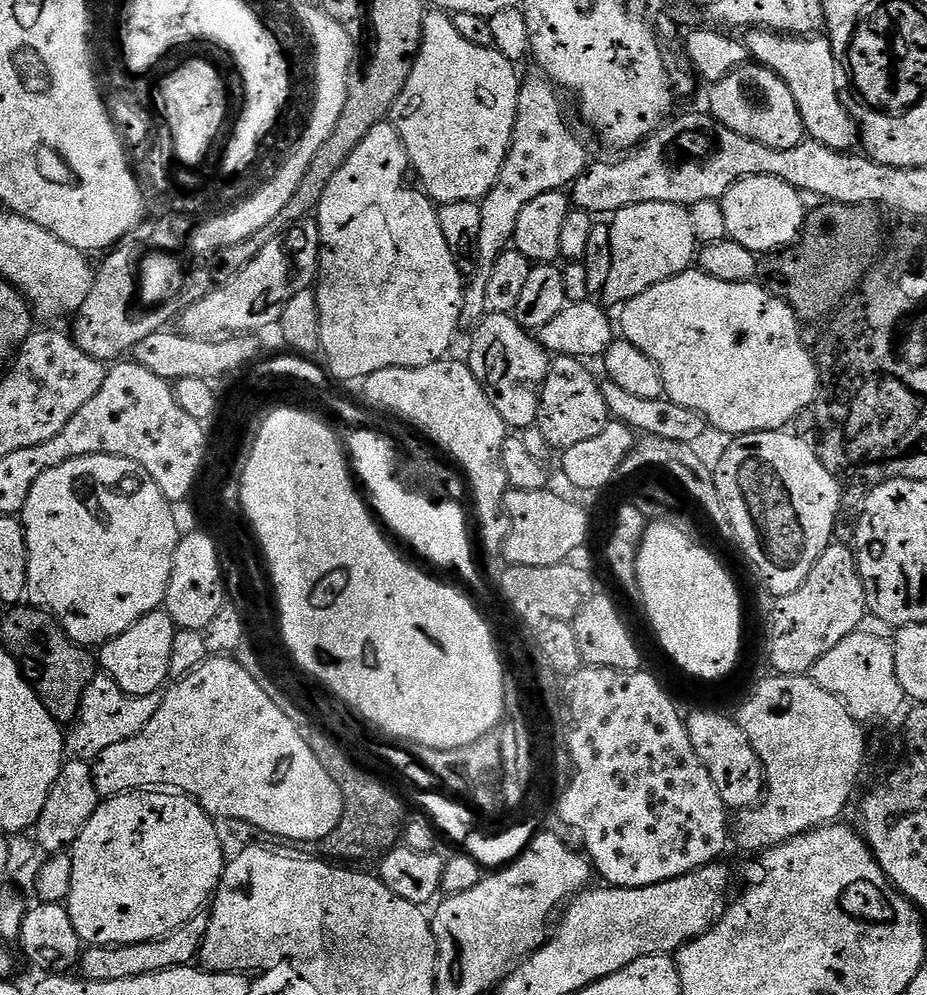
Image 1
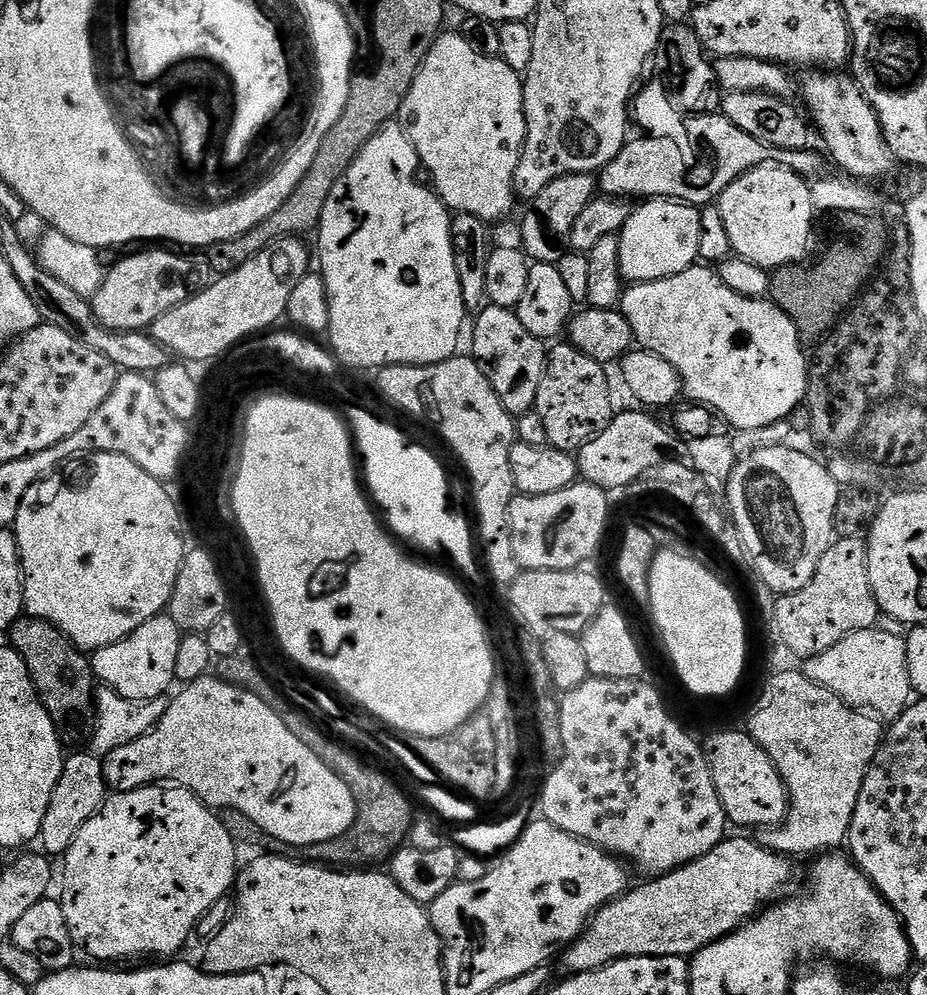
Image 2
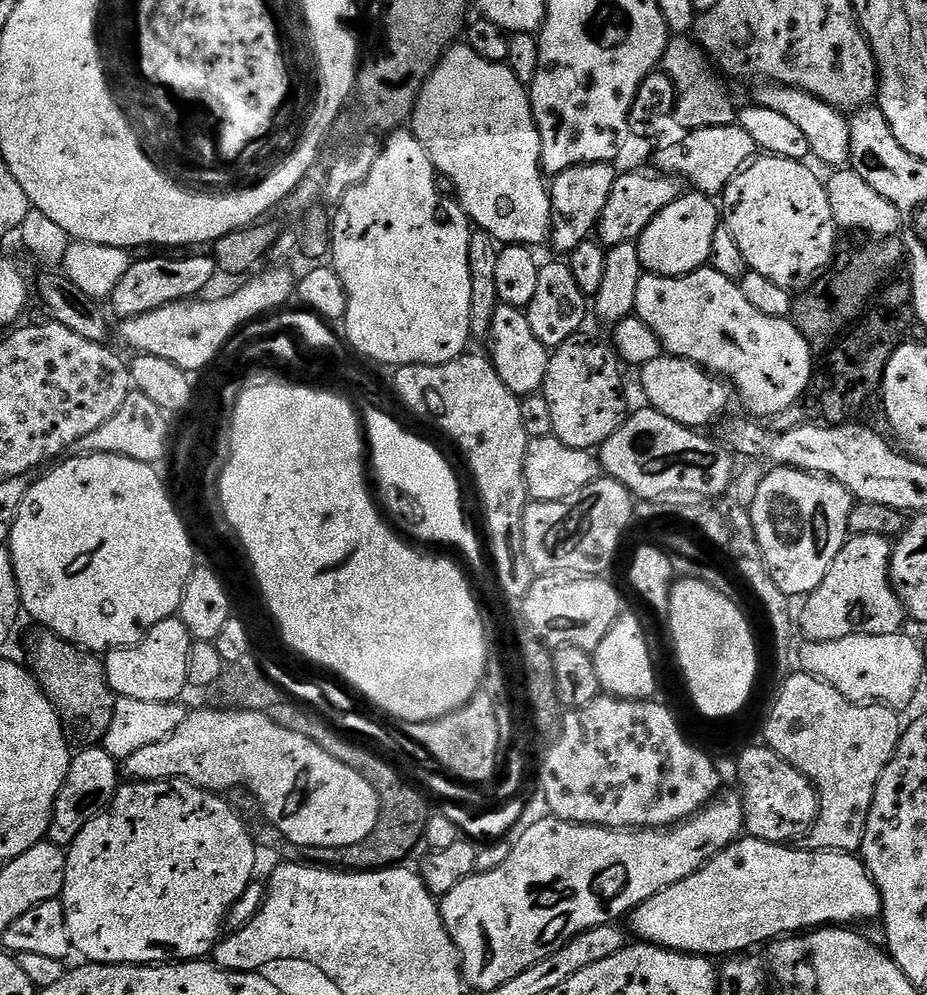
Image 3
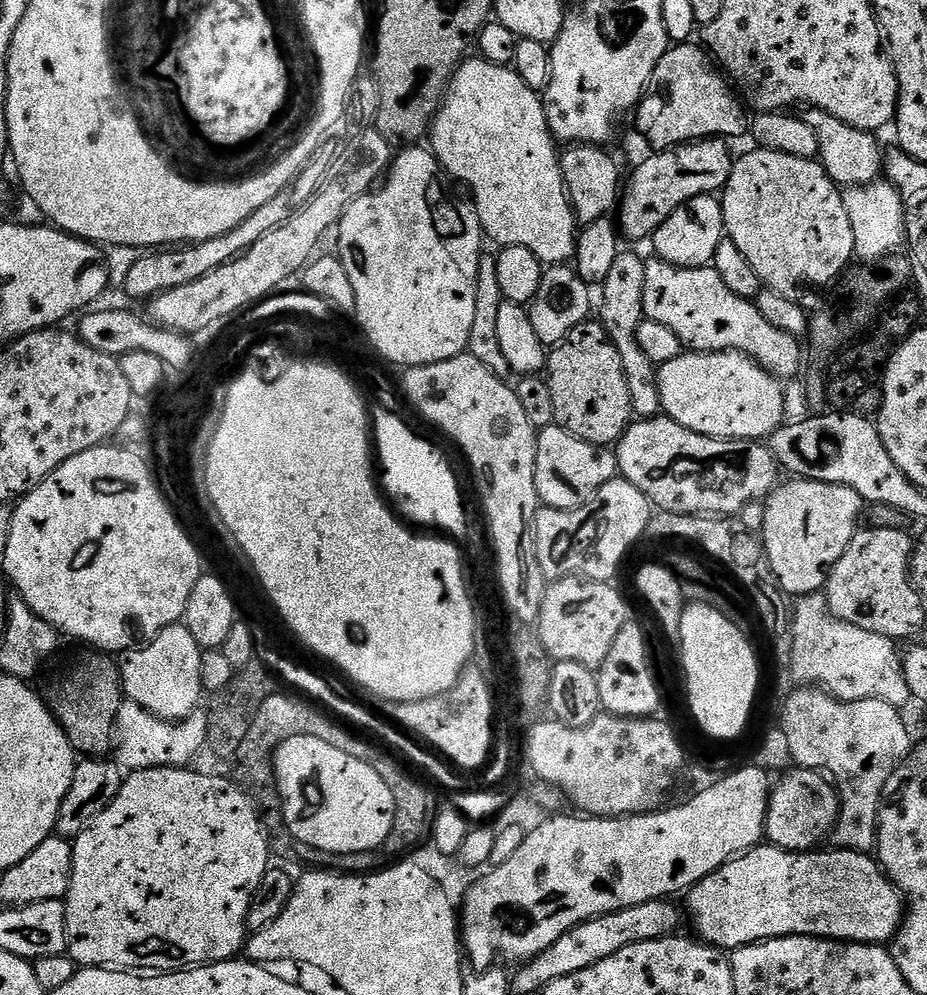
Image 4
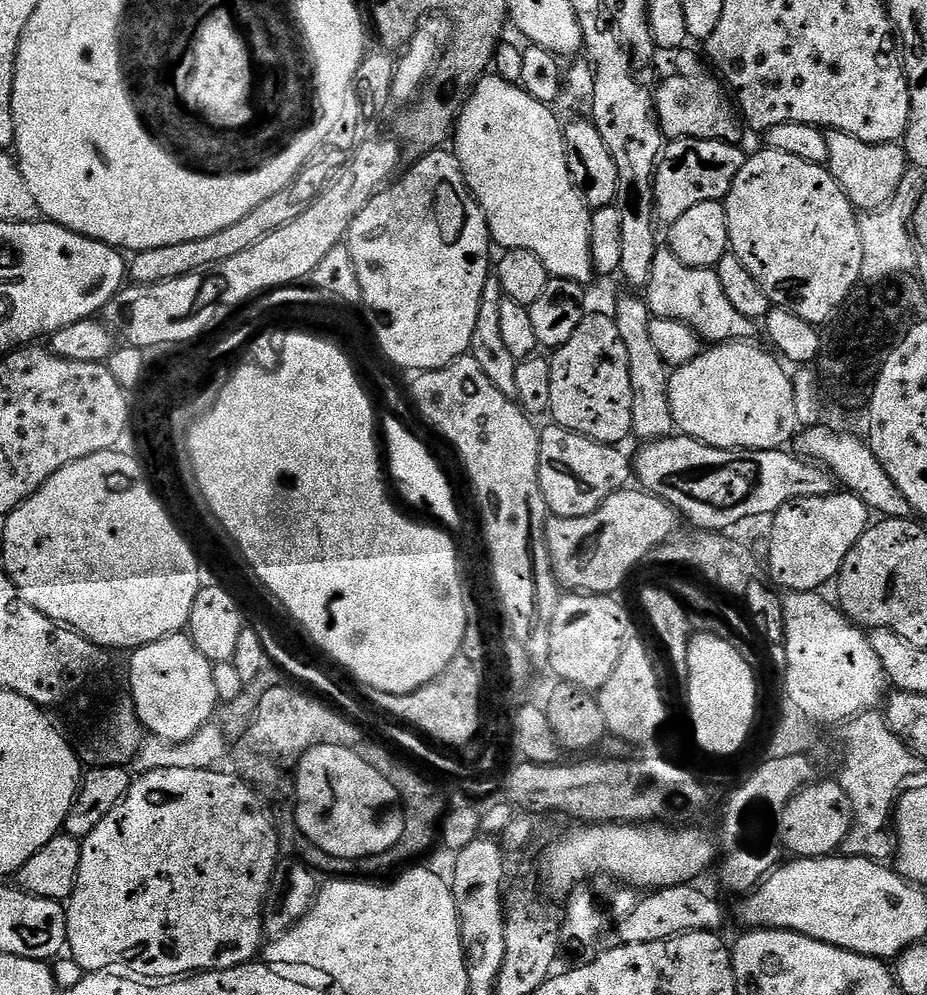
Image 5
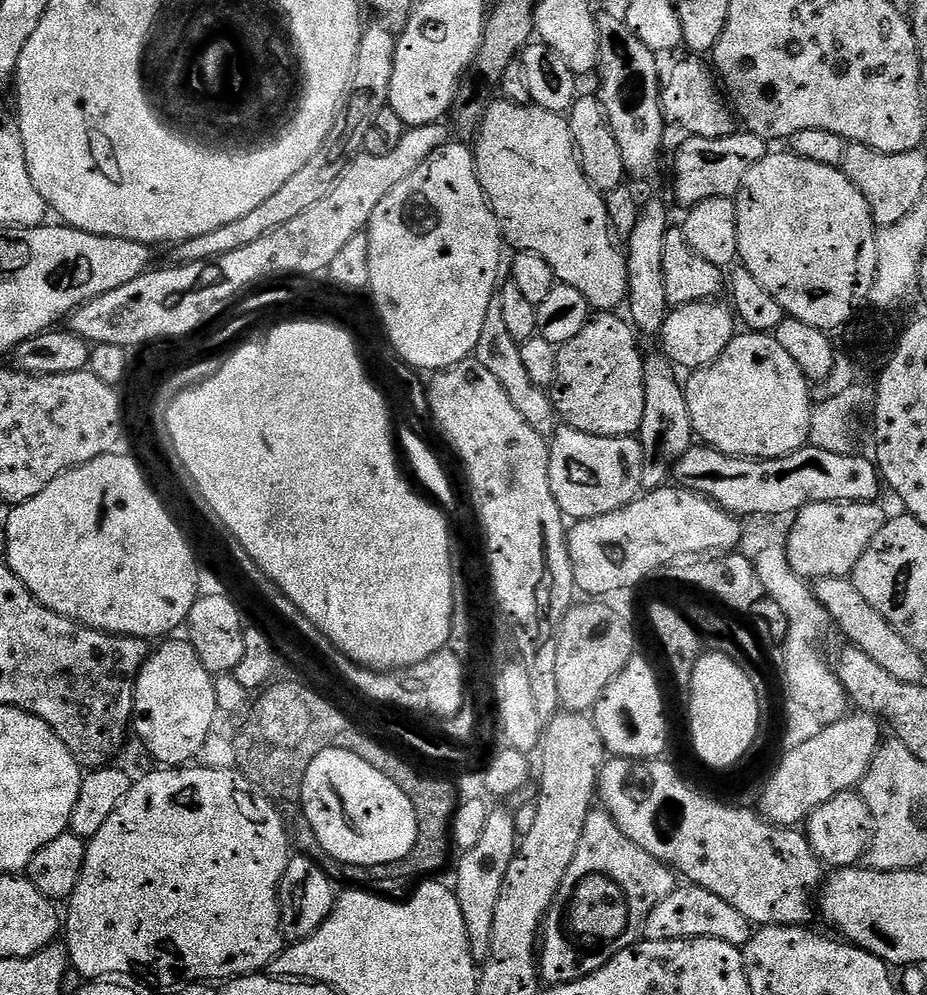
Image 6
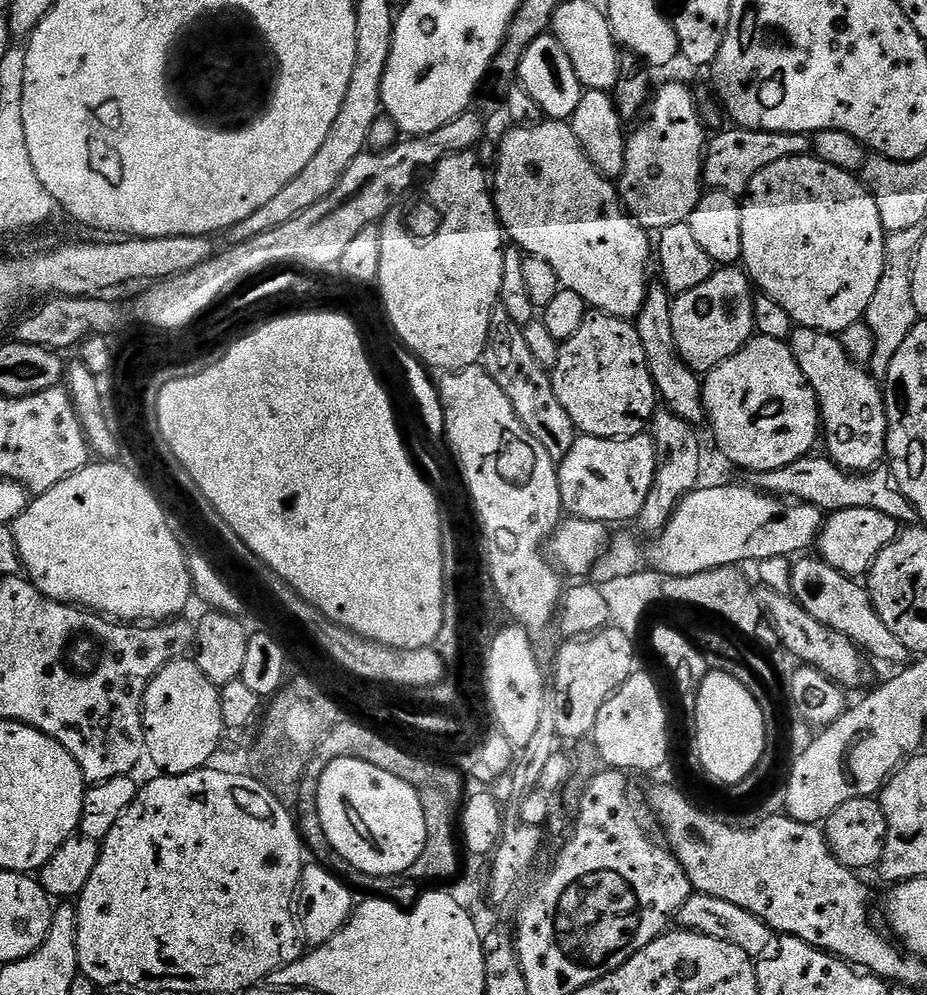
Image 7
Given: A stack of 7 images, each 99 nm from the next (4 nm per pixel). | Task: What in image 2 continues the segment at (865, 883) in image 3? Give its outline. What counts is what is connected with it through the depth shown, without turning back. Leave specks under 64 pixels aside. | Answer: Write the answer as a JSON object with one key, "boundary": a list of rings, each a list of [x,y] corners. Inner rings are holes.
{"boundary":[[[736,835],[740,836],[734,837],[733,840],[732,837],[726,838],[718,846],[714,846],[714,850],[710,854],[706,854],[686,866],[676,868],[673,872],[667,872],[665,876],[649,879],[647,881],[649,884],[644,884],[641,888],[633,887],[631,890],[625,892],[619,900],[612,900],[605,908],[600,909],[592,918],[590,926],[585,928],[583,934],[563,953],[563,956],[565,955],[564,964],[569,968],[567,971],[572,974],[577,972],[589,972],[595,968],[612,964],[616,960],[625,960],[627,956],[683,956],[685,958],[691,958],[695,956],[697,952],[702,951],[706,946],[717,944],[724,936],[730,935],[736,931],[737,928],[744,927],[745,924],[749,923],[749,921],[761,911],[762,906],[767,905],[769,902],[779,901],[781,897],[785,895],[785,893],[783,894],[784,887],[792,880],[792,868],[788,865],[791,863],[789,863],[785,857],[777,854],[777,852],[772,852],[770,849],[764,848],[755,839],[747,840],[747,838],[744,837],[747,835]]]}

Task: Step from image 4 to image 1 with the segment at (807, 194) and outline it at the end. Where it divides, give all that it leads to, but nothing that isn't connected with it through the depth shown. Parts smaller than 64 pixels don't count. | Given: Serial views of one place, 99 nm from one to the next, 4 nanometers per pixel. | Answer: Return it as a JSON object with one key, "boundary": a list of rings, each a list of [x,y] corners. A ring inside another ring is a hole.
{"boundary":[[[742,178],[734,186],[730,186],[730,190],[726,190],[726,194],[719,199],[722,214],[726,218],[728,239],[757,254],[776,254],[795,244],[806,223],[806,211],[799,192],[782,178]]]}

